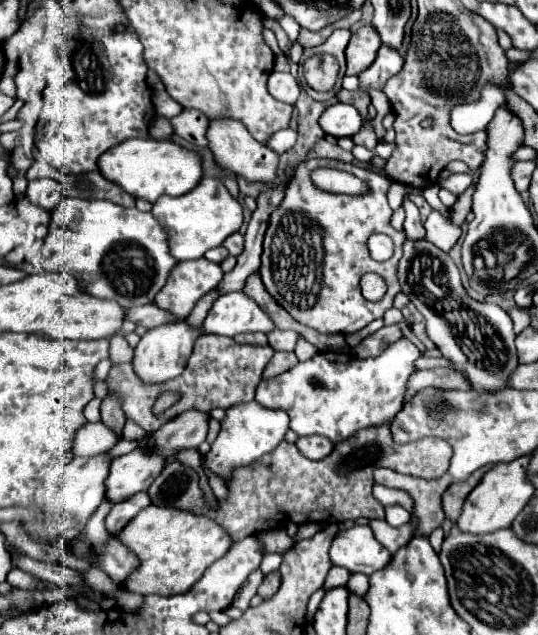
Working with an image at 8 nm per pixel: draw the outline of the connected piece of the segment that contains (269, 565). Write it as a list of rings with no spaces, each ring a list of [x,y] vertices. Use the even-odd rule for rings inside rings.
[[[268,552],[268,554],[264,556],[262,564],[260,564],[260,570],[262,570],[264,574],[270,574],[270,572],[278,570],[280,564],[282,564],[282,554],[278,554],[278,552]]]

